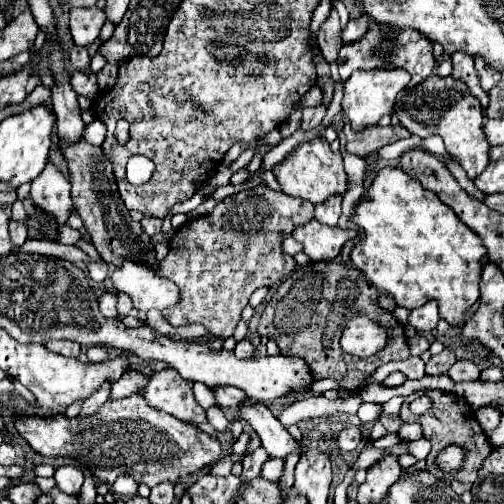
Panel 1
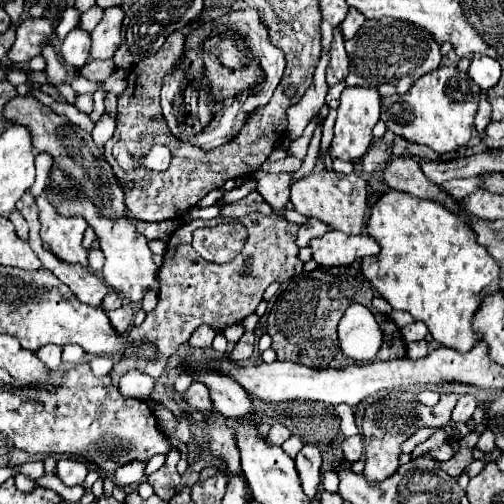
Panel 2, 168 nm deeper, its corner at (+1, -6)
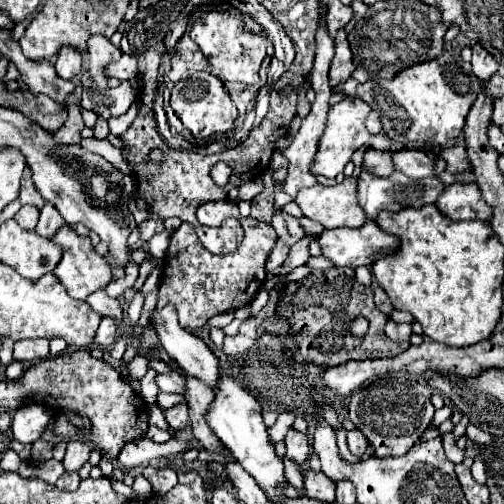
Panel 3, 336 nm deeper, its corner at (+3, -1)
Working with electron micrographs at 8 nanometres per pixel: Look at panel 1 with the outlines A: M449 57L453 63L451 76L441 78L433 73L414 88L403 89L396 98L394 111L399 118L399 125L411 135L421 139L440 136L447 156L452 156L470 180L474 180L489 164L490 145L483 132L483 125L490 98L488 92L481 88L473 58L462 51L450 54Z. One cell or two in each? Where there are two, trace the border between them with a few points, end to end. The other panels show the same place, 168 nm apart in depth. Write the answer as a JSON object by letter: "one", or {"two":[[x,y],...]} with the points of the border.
{"A":{"two":[[451,75],[460,78],[485,109]]}}

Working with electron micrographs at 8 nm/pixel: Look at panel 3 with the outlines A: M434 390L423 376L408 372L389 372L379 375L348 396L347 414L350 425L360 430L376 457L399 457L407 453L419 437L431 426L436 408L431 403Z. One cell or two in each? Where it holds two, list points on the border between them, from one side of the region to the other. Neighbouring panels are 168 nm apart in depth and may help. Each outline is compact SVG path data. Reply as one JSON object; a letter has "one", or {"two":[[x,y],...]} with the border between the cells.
{"A":"one"}

